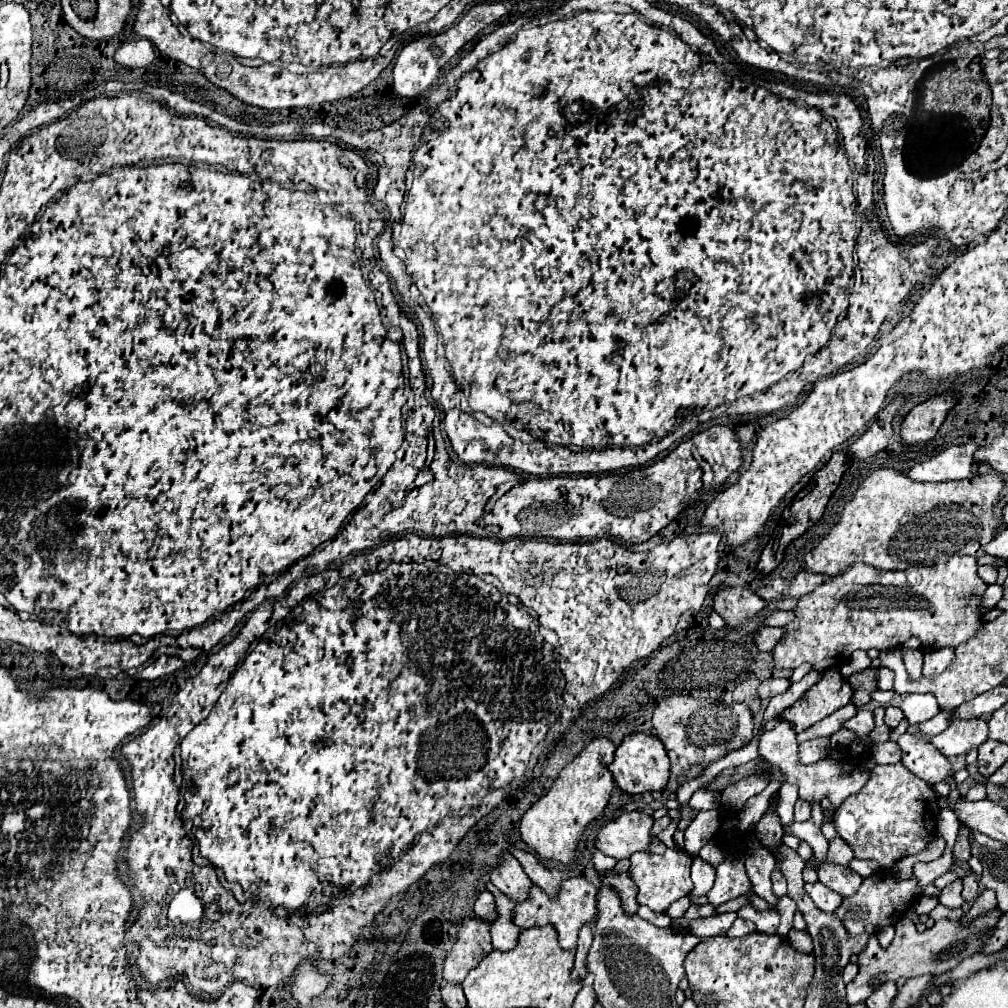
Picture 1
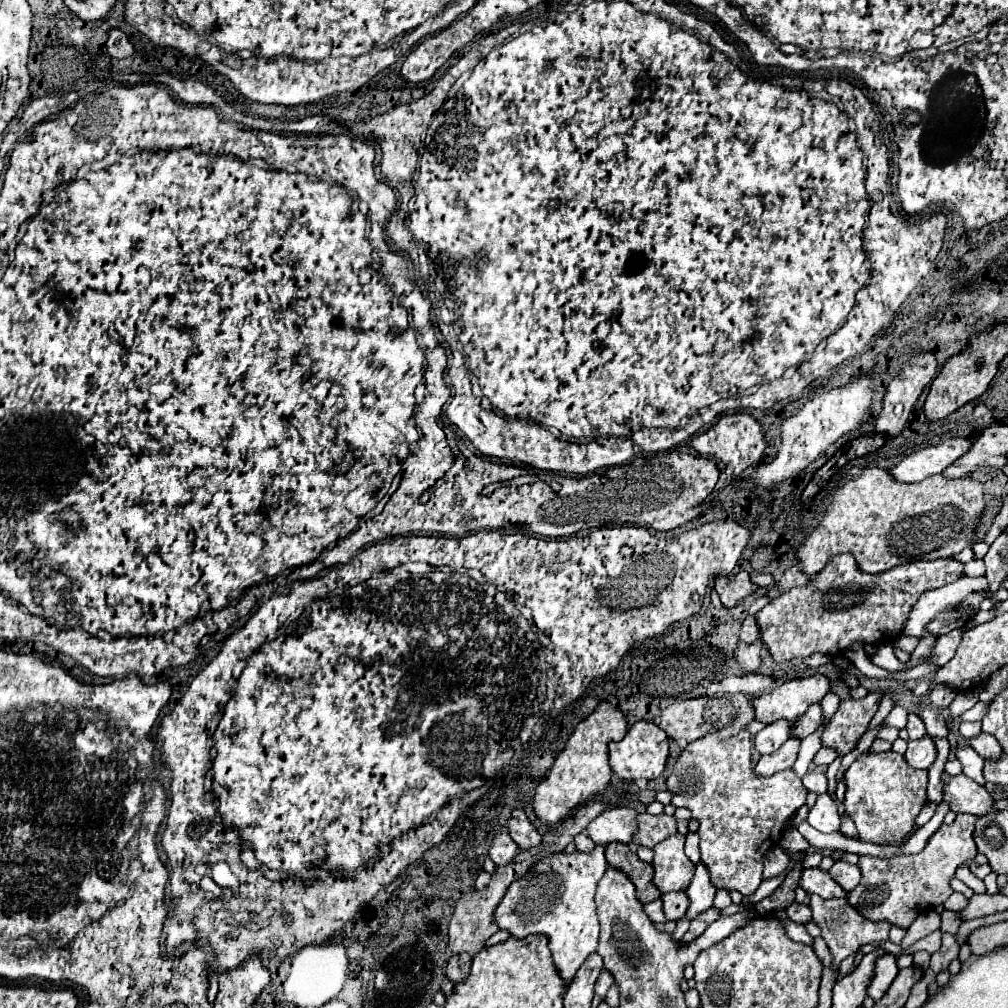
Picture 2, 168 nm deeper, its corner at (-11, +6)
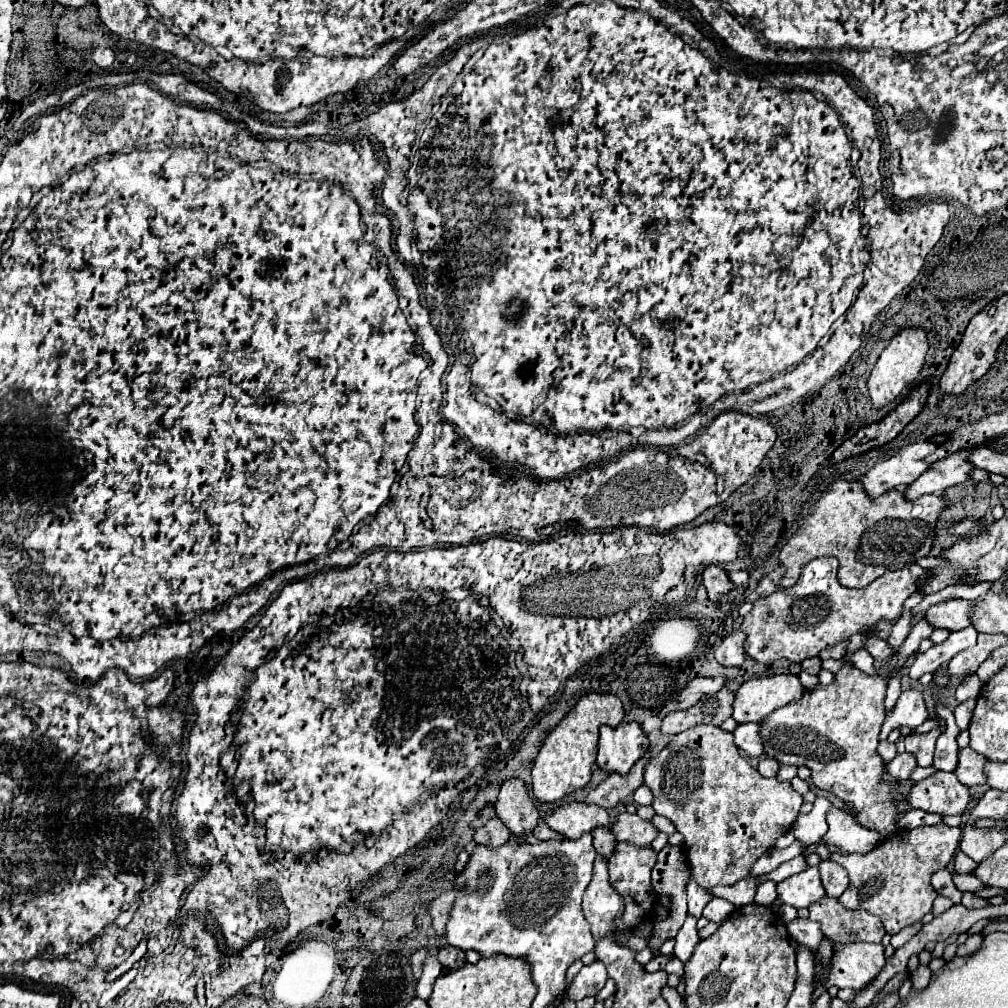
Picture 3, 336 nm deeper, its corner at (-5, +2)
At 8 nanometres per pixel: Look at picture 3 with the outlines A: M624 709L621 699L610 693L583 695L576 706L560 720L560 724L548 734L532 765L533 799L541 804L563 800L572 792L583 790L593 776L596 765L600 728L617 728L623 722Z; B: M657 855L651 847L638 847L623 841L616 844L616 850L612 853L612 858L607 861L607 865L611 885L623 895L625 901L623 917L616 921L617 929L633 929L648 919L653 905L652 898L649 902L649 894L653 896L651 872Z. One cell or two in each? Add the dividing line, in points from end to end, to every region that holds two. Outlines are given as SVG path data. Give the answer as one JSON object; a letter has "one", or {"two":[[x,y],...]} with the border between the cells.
{"A":"one","B":"one"}

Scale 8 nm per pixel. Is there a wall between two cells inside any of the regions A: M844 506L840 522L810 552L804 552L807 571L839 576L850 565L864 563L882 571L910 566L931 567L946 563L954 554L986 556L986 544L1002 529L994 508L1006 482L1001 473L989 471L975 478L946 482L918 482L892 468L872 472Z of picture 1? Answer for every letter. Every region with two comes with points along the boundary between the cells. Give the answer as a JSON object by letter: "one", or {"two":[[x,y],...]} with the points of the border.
{"A":"one"}

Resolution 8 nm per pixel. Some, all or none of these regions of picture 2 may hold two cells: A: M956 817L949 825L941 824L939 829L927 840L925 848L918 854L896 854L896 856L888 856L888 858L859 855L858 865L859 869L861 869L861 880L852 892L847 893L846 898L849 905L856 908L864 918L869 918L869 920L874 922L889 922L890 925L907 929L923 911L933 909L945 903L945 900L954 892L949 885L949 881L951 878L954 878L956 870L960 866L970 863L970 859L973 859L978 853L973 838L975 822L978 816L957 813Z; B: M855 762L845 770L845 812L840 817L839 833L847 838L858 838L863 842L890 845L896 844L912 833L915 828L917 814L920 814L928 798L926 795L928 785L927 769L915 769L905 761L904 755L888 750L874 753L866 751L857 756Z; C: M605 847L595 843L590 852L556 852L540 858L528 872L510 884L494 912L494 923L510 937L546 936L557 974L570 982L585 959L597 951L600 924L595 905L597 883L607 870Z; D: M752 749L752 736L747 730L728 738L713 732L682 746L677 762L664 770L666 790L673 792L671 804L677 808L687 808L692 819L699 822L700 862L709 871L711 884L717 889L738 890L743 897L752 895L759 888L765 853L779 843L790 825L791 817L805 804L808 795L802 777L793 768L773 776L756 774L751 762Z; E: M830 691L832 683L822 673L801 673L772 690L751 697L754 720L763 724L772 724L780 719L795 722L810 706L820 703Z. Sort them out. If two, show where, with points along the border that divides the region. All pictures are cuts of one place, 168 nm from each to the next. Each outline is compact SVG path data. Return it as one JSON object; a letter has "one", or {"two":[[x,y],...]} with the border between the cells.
{"A":"one","B":{"two":[[845,812],[852,819],[858,837]]},"C":"one","D":"one","E":"one"}

